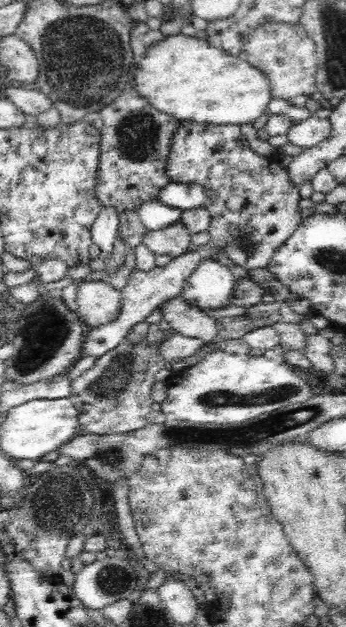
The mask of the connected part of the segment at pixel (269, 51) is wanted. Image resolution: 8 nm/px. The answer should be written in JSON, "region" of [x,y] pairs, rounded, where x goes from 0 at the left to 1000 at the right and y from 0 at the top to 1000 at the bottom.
{"region":[[[864,33],[847,38],[780,35],[746,41],[725,53],[717,69],[699,75],[691,89],[780,121],[798,156],[890,153],[919,148],[913,139],[913,116],[919,116],[913,70],[887,56]]]}

